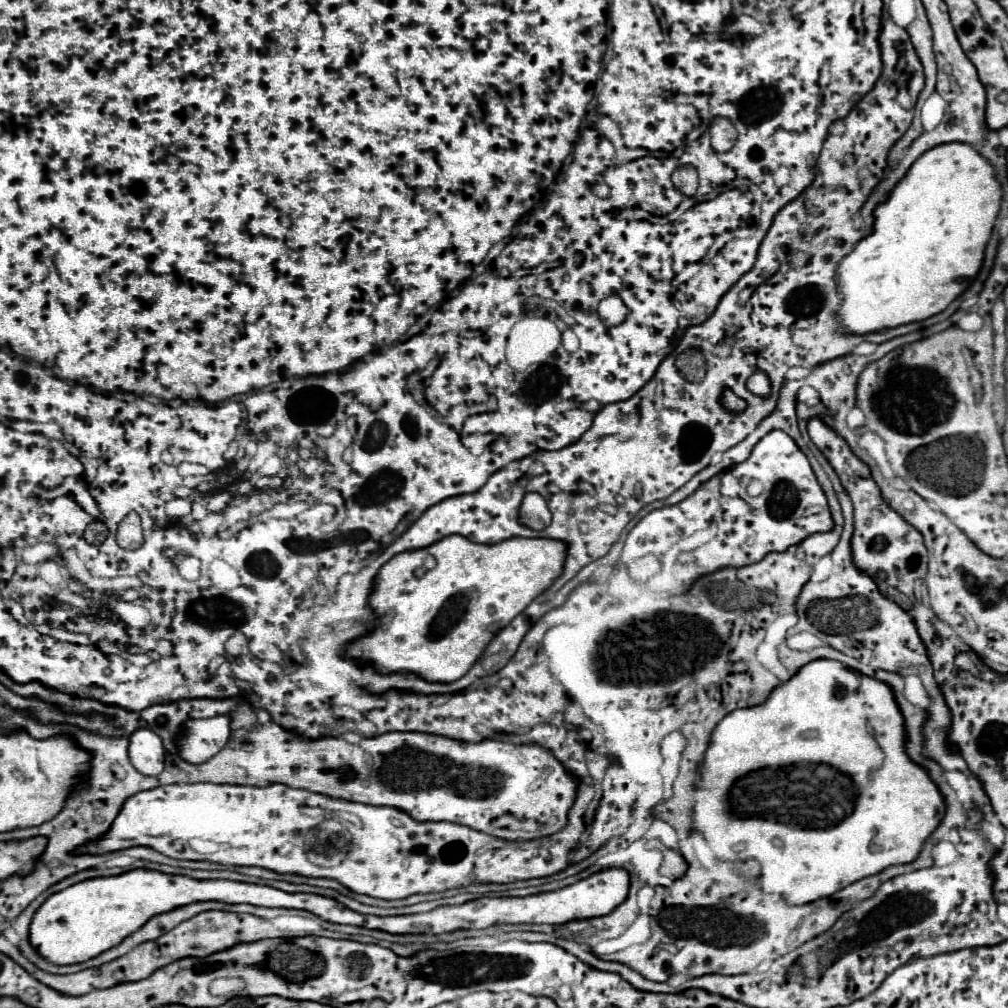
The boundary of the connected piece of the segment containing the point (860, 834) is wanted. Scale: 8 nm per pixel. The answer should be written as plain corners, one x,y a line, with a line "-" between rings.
813,660
805,664
791,680
775,688
765,704
735,710
717,724
701,764
701,780
697,784
697,798
693,808
693,828
705,836
719,860
745,860
749,856
759,860
761,886
765,892
781,894
789,904
809,904
819,898
827,898
865,876
879,874
887,866
913,862
921,854
925,840
941,824
941,814
945,814
941,790
933,786
933,780
929,774
925,774
925,770
921,770
921,766
905,758
905,730
901,730
901,710
897,710
897,702
893,702
893,690
889,690
885,682
877,682
875,678
861,674
843,662

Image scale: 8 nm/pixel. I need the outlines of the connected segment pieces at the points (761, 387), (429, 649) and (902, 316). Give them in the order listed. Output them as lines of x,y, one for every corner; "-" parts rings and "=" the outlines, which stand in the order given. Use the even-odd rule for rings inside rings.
761,370
755,372
755,374
747,380
747,390
749,390
751,394
757,394
759,398
767,398
767,396
769,396
769,390
771,390
767,374
761,374
=
451,534
433,546
421,550
409,550
393,556
377,574
375,588
369,604
377,614
373,632
347,646
347,654
373,664
379,672
415,672
429,682
455,682
479,660
485,646
539,594
561,574
561,562
565,562
565,542
551,538
507,538
505,542
481,546
-
425,556
433,556
437,566
425,576
417,578
415,570
423,564
=
949,142
921,154
905,178
897,182
887,202
877,206
873,234
863,238
837,268
839,288
843,292
839,320
845,330
853,334
869,334
883,328
919,322
943,312
967,290
969,282
981,270
985,248
1001,208
1001,198
1003,188
997,174
993,174
993,166
989,166
973,146

